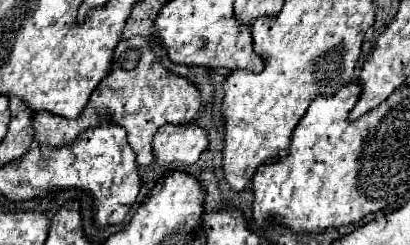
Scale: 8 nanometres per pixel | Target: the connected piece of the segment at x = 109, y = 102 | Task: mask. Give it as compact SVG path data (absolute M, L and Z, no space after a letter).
M134 36L130 40L120 40L114 50L110 74L96 86L84 112L76 120L56 118L54 114L40 112L32 120L34 144L46 148L62 148L72 144L80 132L86 128L96 128L104 118L108 122L126 128L128 144L136 152L136 162L140 168L152 164L152 136L164 124L190 124L200 108L200 92L178 74L168 72L160 60L150 50L150 40L146 36Z

